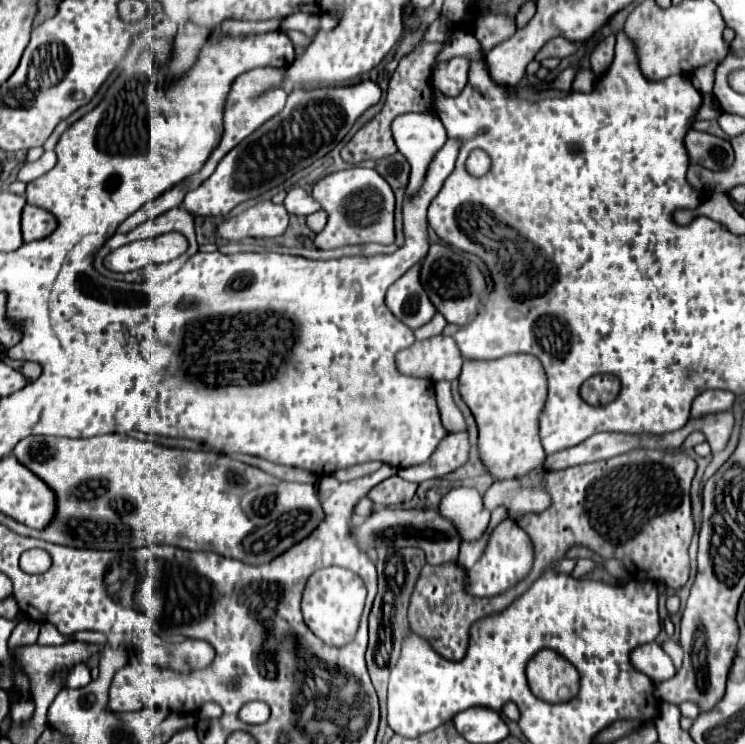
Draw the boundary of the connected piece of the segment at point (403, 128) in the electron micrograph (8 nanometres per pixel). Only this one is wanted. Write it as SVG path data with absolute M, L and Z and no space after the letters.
M436 112L428 114L402 114L392 122L392 134L398 150L412 166L410 184L406 194L416 194L426 174L428 162L444 146L446 130Z

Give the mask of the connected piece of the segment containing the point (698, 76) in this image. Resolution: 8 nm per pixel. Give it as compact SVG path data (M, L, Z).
M710 62L702 68L698 68L694 74L692 74L692 84L696 86L698 92L702 94L712 94L712 84L714 84L714 68L716 64Z

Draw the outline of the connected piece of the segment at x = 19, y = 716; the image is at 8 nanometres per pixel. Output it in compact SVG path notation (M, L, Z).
M18 700L12 706L12 720L16 724L28 722L28 720L32 720L32 716L34 716L34 702L32 700Z

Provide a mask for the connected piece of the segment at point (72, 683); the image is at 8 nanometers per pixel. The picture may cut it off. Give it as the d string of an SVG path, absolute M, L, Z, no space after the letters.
M78 664L72 668L72 672L68 674L66 682L68 682L68 688L82 688L91 682L91 673L88 670L86 664Z

